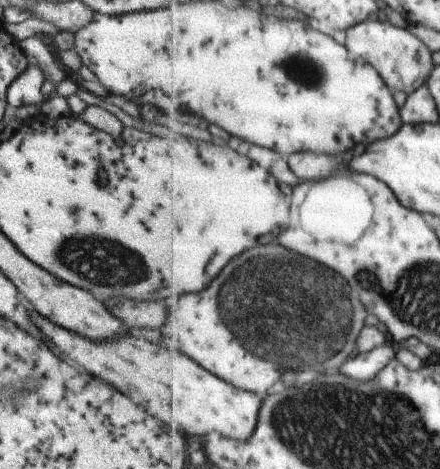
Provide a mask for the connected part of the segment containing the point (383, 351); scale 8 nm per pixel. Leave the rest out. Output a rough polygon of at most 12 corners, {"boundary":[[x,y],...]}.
{"boundary":[[386,342],[360,352],[342,371],[360,381],[373,380],[396,355]]}

